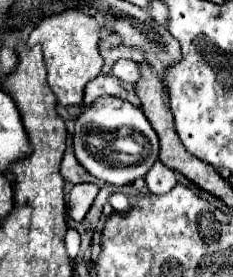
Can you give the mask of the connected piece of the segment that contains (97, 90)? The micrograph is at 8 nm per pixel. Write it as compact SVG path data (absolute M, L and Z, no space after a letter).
M98 75L96 79L92 79L84 89L82 105L90 107L102 95L112 95L112 97L118 97L118 99L124 99L124 101L132 103L134 107L140 107L140 99L134 91L134 85L122 81L114 75Z

